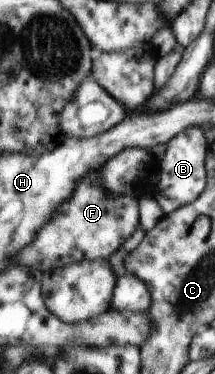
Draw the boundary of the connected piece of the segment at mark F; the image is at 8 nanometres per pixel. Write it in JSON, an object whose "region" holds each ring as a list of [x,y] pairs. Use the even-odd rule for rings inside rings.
{"region":[[[92,171],[84,181],[80,181],[76,193],[62,205],[62,209],[48,221],[48,225],[36,237],[36,245],[32,243],[24,253],[18,255],[16,263],[26,267],[36,265],[44,267],[66,267],[80,261],[106,260],[112,256],[140,228],[139,201],[134,197],[110,197],[98,187],[98,173]]]}

